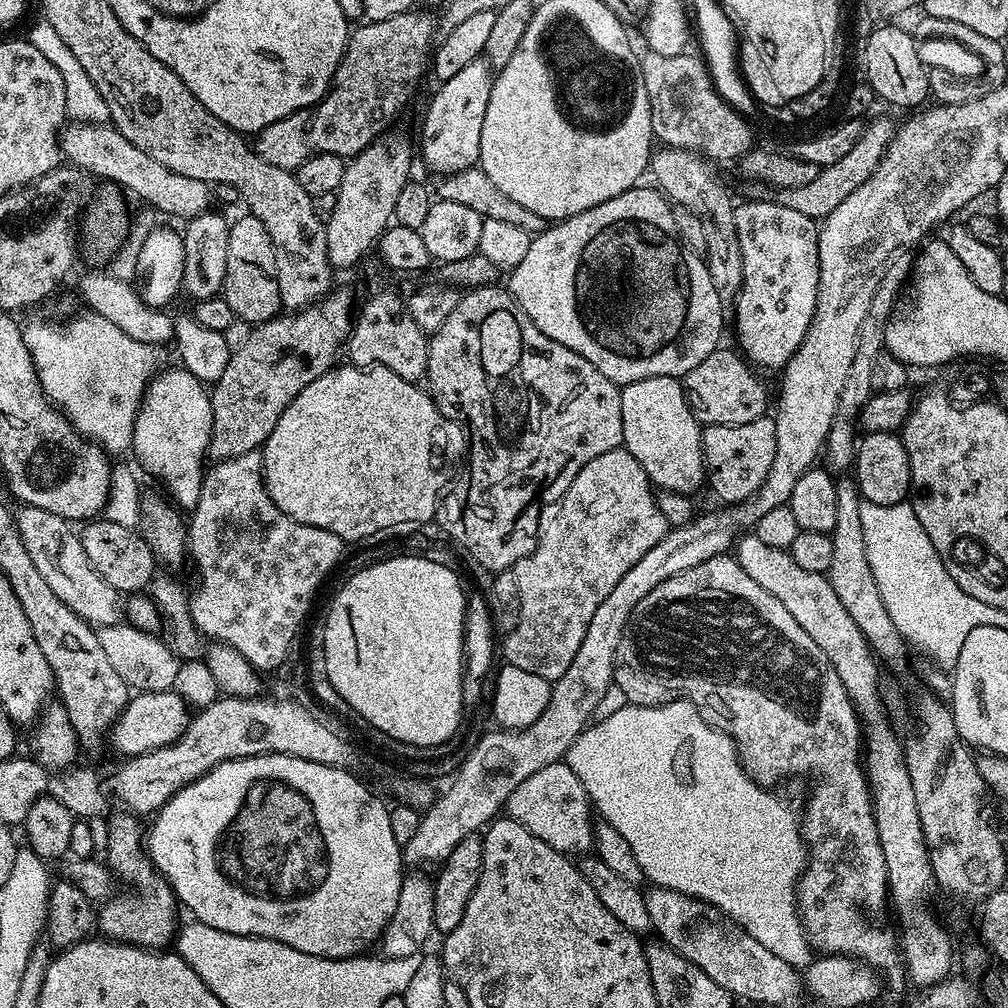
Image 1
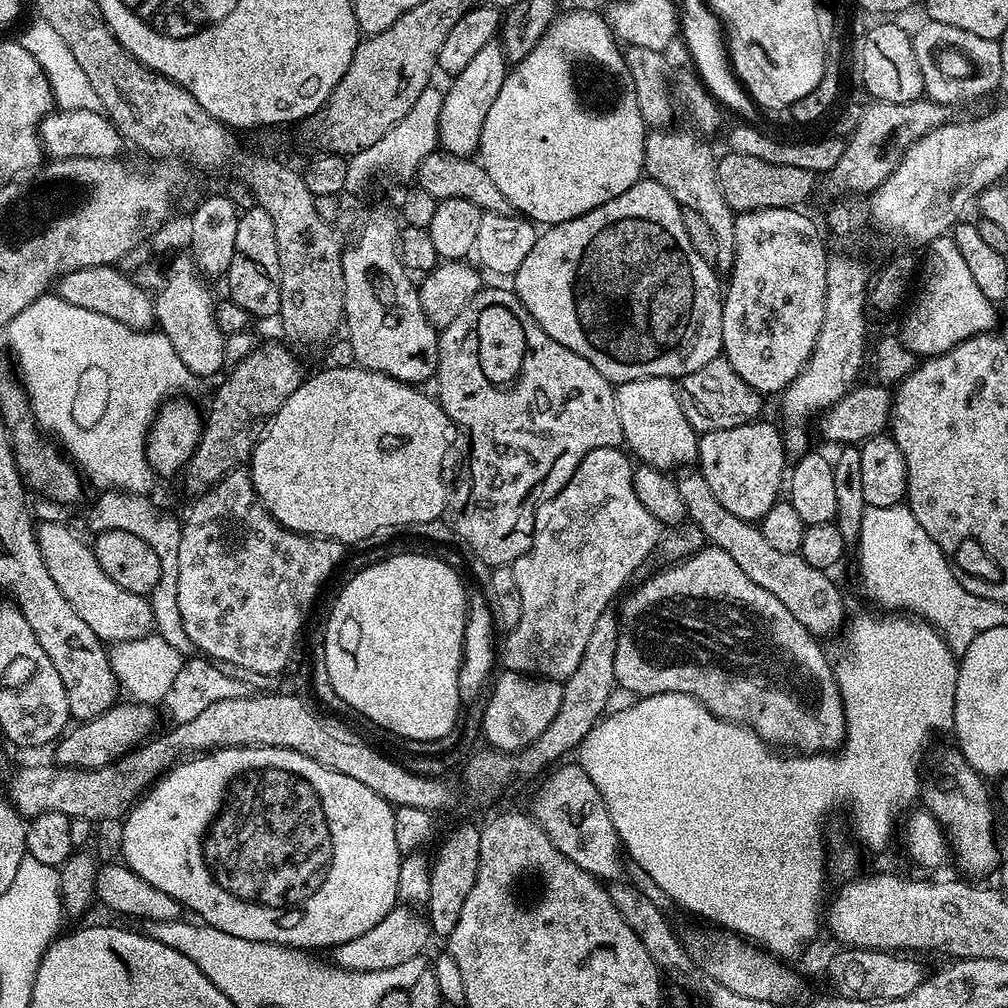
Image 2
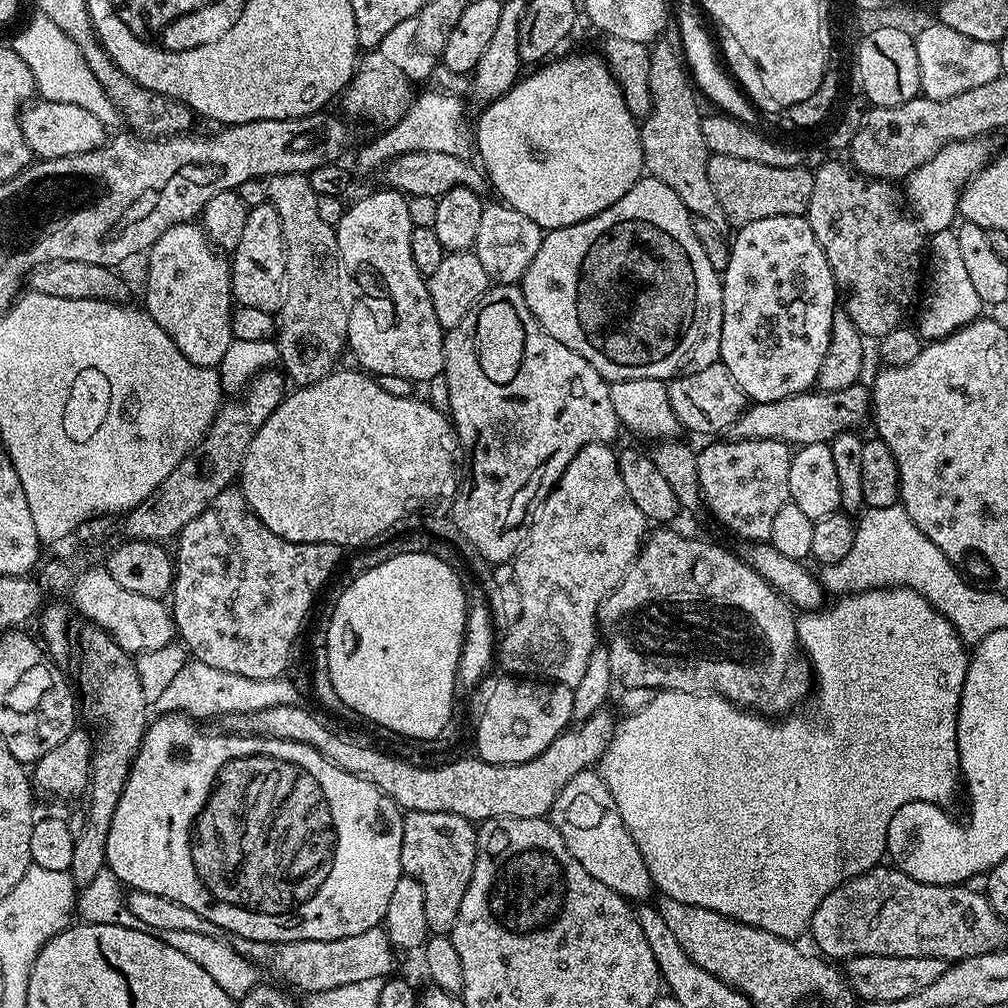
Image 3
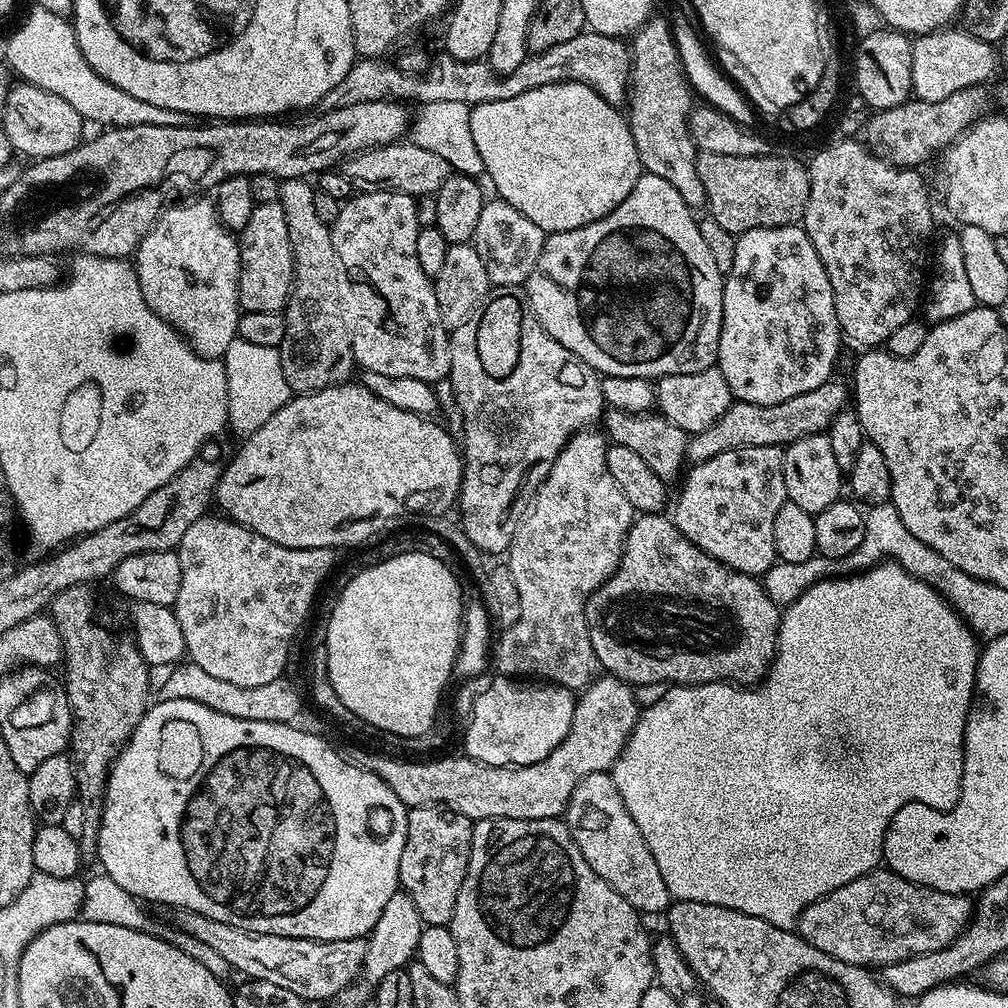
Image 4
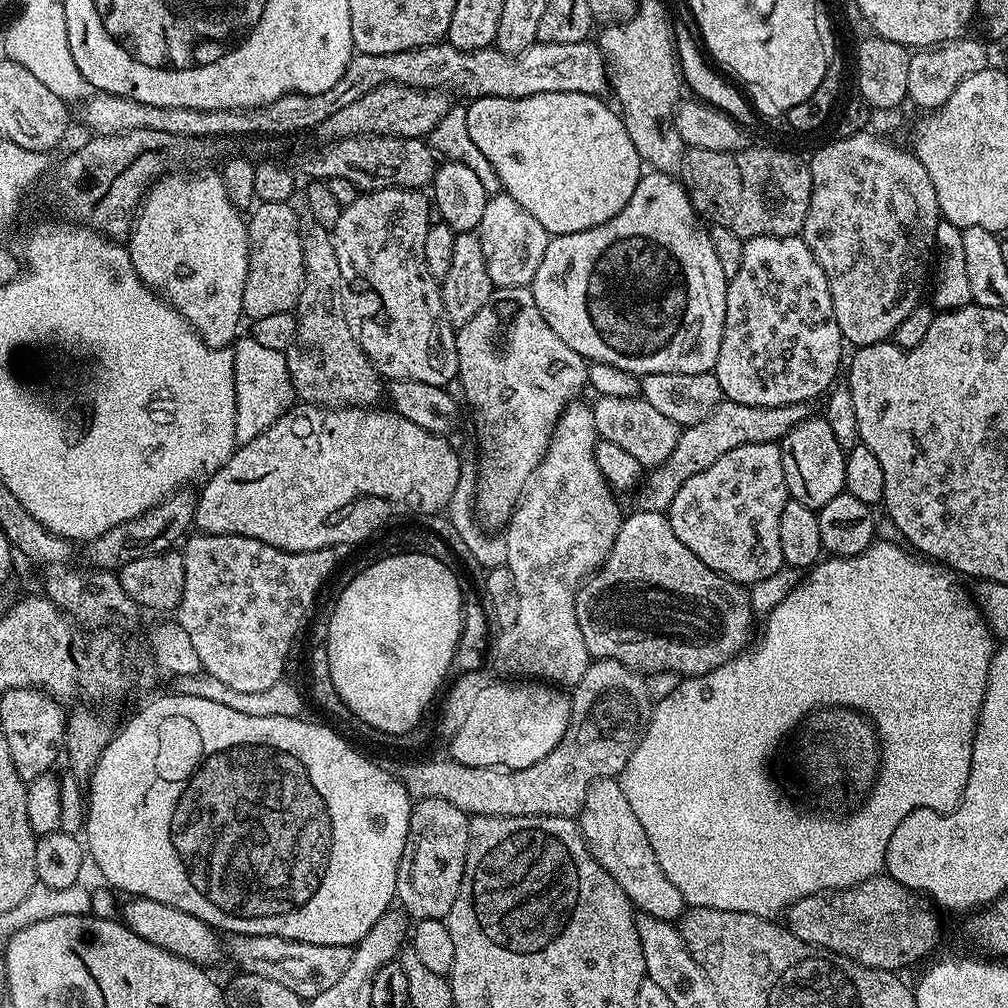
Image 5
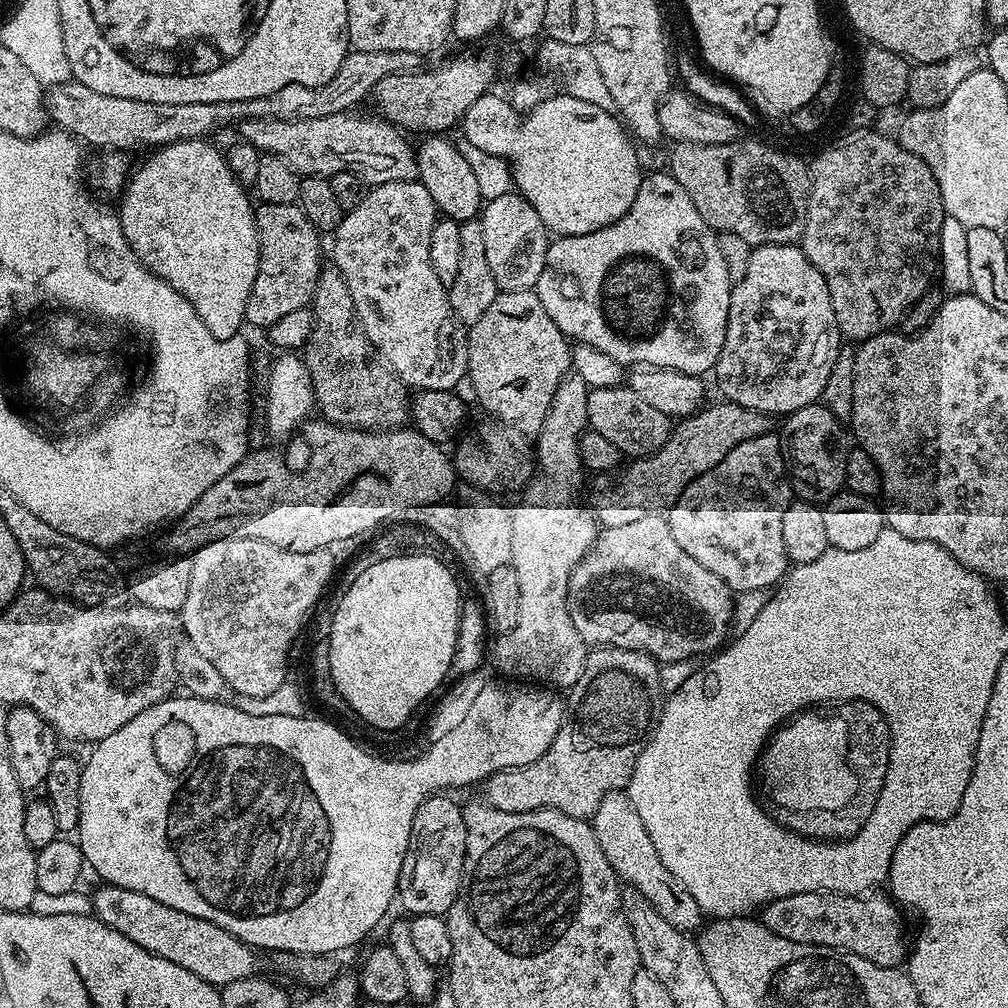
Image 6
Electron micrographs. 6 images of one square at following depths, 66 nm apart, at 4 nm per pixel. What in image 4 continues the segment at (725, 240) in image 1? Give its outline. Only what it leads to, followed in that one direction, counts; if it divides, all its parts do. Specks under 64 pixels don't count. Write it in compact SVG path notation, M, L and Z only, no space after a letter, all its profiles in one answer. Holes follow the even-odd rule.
M659 14L653 15L631 37L630 51L632 79L626 119L638 150L640 167L658 178L666 178L666 182L682 194L682 202L686 202L689 208L703 209L706 190L702 186L702 178L698 176L698 149L688 129L688 115L694 107L694 91L683 70L669 21Z

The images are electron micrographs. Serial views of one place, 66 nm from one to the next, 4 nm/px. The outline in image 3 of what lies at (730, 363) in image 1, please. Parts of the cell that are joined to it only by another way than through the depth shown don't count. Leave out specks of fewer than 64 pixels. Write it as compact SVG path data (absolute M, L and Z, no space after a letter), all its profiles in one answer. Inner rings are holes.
M719 362L685 376L677 376L667 381L667 386L670 406L674 406L674 414L684 430L689 428L692 432L727 433L746 407L744 391L738 382L734 382L734 378L730 378L730 370L726 370L726 366Z

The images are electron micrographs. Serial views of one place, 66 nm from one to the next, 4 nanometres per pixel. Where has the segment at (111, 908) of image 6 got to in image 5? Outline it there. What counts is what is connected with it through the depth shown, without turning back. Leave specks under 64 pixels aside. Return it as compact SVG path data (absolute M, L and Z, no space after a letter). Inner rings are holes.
M132 898L124 908L122 923L138 938L146 938L154 946L162 946L162 950L170 950L178 958L186 958L201 966L212 966L220 960L220 940L217 929L211 928L202 918L194 918L194 914L186 914L186 910L178 910L166 902L154 902L143 898Z

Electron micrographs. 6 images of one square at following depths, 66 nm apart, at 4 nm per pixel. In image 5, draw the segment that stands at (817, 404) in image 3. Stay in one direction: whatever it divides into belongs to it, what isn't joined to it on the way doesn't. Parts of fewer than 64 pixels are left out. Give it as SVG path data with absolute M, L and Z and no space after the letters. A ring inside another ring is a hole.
M721 400L720 405L702 422L687 425L678 438L678 446L670 452L670 458L662 462L658 468L647 473L646 483L639 489L639 507L646 512L667 513L674 502L674 494L686 482L686 478L694 478L706 466L714 466L722 454L747 444L775 444L780 441L798 422L810 415L808 404L787 404L786 406L746 406L742 402Z

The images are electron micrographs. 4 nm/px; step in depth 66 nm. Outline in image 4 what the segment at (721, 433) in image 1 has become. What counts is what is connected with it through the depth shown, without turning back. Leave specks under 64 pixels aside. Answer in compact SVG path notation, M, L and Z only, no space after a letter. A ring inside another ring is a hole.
M750 446L726 450L722 454L714 454L701 464L692 464L683 477L684 489L680 497L675 497L676 529L694 546L710 554L727 568L741 572L747 576L763 577L778 557L774 550L774 517L782 510L786 494L786 478L784 477L784 448L780 446Z

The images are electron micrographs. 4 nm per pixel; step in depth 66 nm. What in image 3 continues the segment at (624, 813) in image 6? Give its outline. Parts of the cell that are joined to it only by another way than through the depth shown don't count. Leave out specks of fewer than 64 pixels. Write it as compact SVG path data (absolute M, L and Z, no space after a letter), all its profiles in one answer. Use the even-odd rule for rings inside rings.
M599 771L574 774L574 778L562 786L558 798L554 798L550 819L566 842L566 850L570 850L586 874L598 878L602 886L610 886L610 890L629 902L644 902L648 895L653 895L650 870L646 870L646 862L634 838L630 838L630 830L626 830L626 822L622 822L622 814L618 814L618 802L614 802L614 794L610 794Z

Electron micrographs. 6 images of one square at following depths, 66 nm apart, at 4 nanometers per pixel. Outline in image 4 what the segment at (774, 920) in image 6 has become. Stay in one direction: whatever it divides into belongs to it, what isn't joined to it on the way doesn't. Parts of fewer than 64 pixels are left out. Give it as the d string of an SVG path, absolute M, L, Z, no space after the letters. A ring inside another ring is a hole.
M887 867L874 868L854 882L846 882L838 890L826 894L818 902L806 906L800 916L799 936L808 944L813 944L822 954L830 954L842 962L861 966L883 966L897 964L911 956L930 954L934 950L949 948L974 919L974 904L967 895L946 894L921 884L902 878L897 872L888 871Z

